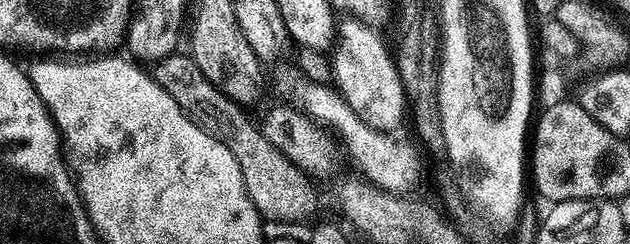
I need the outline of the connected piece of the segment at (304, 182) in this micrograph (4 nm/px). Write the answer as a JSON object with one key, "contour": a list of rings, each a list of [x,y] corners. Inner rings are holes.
{"contour":[[[180,56],[164,57],[155,62],[150,69],[152,78],[196,124],[201,125],[214,139],[230,147],[234,159],[238,159],[238,167],[242,167],[246,191],[265,222],[306,220],[316,209],[316,193],[308,183],[309,176],[266,139],[261,128],[249,121],[244,114],[247,112],[227,97],[219,84],[208,81],[206,75],[202,75],[191,56]]]}

